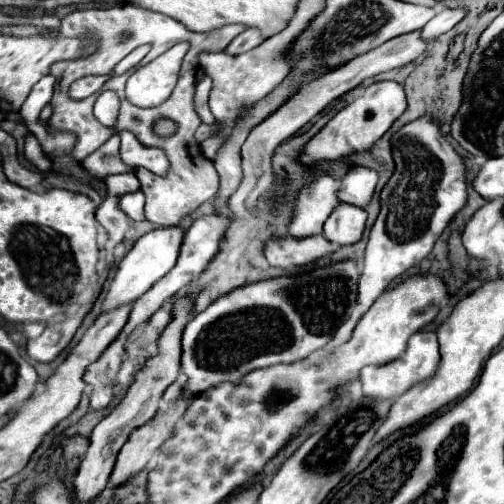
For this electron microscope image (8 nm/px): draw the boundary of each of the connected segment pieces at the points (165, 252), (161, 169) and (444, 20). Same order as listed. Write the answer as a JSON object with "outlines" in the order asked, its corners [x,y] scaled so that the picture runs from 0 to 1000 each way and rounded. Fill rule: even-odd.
{"outlines":[[[[345,446],[345,450],[317,450],[317,454],[306,454],[306,458],[290,462],[290,466],[282,466],[266,482],[266,490],[258,494],[258,502],[234,526],[234,542],[230,542],[222,565],[218,565],[218,577],[214,577],[214,589],[206,597],[202,621],[218,617],[218,613],[230,613],[230,609],[238,609],[246,601],[266,601],[313,554],[321,554],[349,526],[349,514],[353,514],[361,478],[365,478],[365,462],[369,462],[365,450]]],[[[242,260],[242,288],[238,288],[238,315],[250,327],[262,331],[290,331],[302,343],[325,347],[337,331],[325,300],[306,296],[306,292],[286,292],[278,288],[278,280],[270,280],[270,272],[258,260]]],[[[901,14],[901,18],[877,18],[845,54],[837,54],[841,77],[865,77],[869,69],[893,62],[909,42],[917,42],[929,30],[925,14]]]]}

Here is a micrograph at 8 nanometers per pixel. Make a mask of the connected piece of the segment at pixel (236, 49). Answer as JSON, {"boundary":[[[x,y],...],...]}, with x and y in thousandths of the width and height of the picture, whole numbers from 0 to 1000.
{"boundary":[[[488,58],[484,65],[476,65],[448,97],[448,105],[488,105],[500,101],[504,93],[512,93],[516,85],[524,85],[528,73],[520,73],[516,58]]]}

